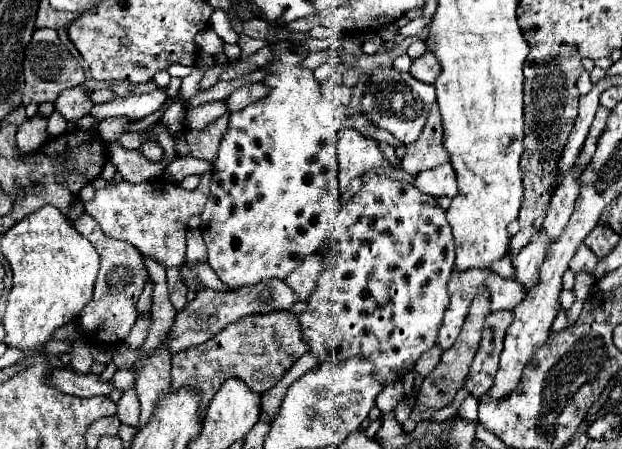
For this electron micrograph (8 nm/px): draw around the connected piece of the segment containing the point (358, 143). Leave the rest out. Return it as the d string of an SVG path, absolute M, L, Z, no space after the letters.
M342 129L340 131L340 193L346 193L350 181L362 177L364 173L376 167L390 167L384 155L378 149L374 139L364 137L356 129Z

